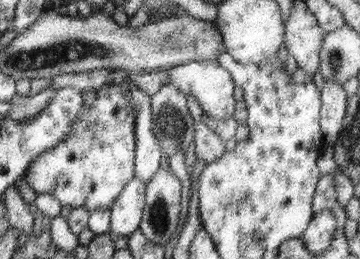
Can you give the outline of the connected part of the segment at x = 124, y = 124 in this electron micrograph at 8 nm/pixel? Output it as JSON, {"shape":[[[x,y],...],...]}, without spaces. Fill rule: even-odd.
{"shape":[[[106,84],[98,91],[83,91],[85,109],[73,125],[70,133],[54,149],[46,150],[30,162],[24,173],[27,183],[36,194],[50,193],[61,205],[76,209],[83,207],[88,212],[112,207],[126,187],[136,177],[136,111],[129,87]]]}

